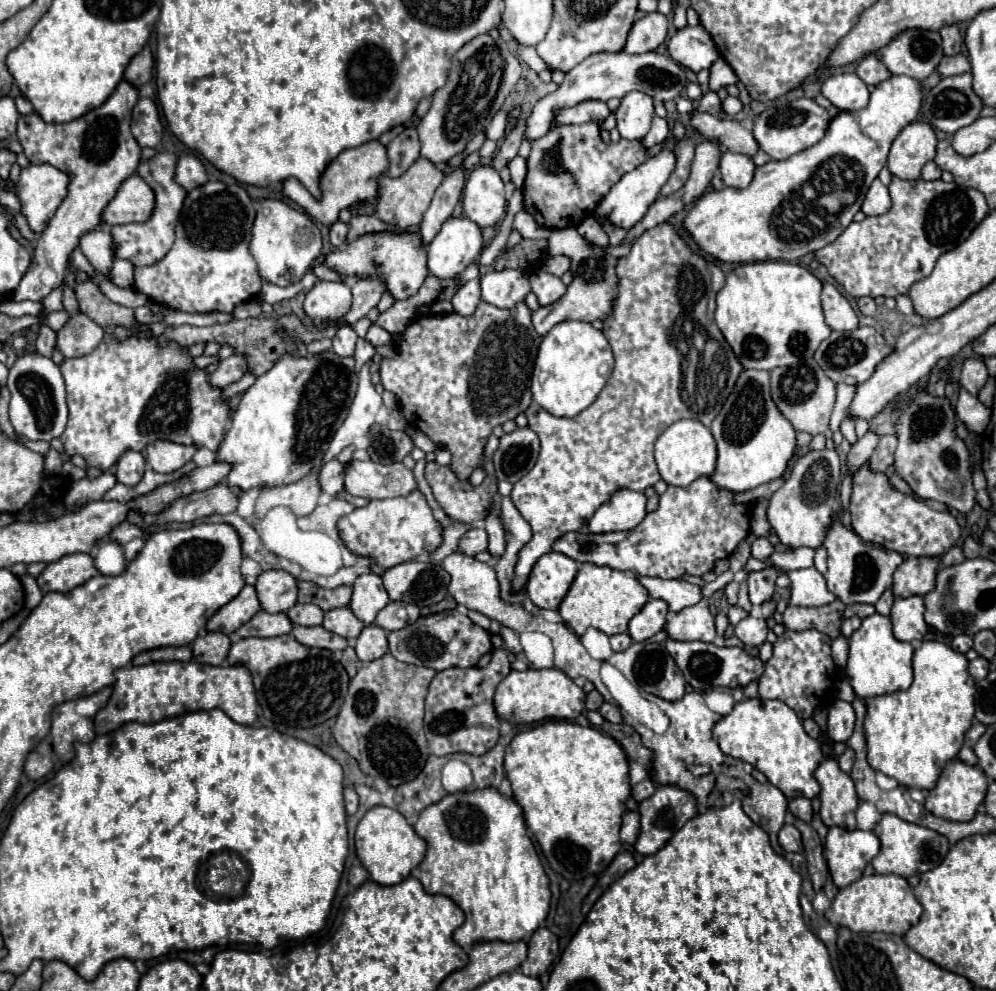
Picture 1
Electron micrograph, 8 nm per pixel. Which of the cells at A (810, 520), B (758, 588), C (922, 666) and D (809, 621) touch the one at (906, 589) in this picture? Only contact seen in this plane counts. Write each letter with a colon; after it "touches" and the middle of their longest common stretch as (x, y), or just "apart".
A: apart
B: apart
C: apart
D: apart

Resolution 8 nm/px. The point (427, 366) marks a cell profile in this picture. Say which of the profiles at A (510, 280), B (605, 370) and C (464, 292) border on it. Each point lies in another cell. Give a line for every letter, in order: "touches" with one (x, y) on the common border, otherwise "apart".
A: touches (501, 307)
B: touches (532, 369)
C: touches (467, 315)

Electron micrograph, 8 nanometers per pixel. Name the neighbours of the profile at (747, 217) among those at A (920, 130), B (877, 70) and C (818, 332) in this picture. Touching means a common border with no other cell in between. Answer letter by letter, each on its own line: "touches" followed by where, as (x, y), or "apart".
A: touches (896, 136)
B: touches (883, 81)
C: touches (768, 260)

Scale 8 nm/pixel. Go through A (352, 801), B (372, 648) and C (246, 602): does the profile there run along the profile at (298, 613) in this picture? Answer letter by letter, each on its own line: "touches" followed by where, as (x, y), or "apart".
A: apart
B: apart
C: apart

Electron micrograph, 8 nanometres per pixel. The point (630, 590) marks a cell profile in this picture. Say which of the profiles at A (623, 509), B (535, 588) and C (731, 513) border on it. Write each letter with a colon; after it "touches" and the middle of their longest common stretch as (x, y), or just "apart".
A: apart
B: touches (569, 587)
C: touches (609, 566)

